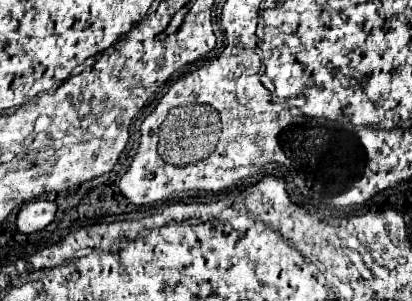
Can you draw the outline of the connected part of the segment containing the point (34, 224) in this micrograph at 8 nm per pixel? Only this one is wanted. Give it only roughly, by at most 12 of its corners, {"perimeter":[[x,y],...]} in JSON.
{"perimeter":[[47,200],[27,202],[17,214],[17,230],[39,232],[55,218]]}

